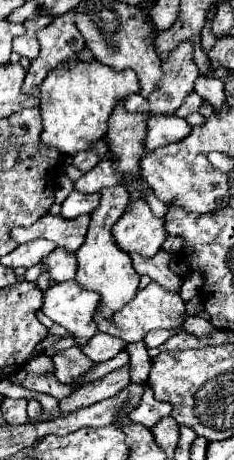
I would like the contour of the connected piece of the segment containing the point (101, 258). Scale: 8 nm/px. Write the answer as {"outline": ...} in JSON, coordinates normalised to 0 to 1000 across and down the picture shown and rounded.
{"outline":[[[526,402],[440,411],[432,415],[432,441],[389,463],[389,489],[380,489],[380,502],[372,502],[372,520],[329,546],[338,585],[329,585],[321,611],[346,615],[346,624],[363,624],[380,633],[415,633],[415,641],[432,641],[432,659],[423,659],[415,676],[432,685],[449,685],[449,693],[483,689],[491,667],[526,667],[534,654],[560,654],[568,641],[585,637],[585,620],[594,620],[594,598],[568,589],[560,559],[491,533],[483,511],[474,511],[483,489],[534,463],[543,446],[551,446],[551,420]]]}

